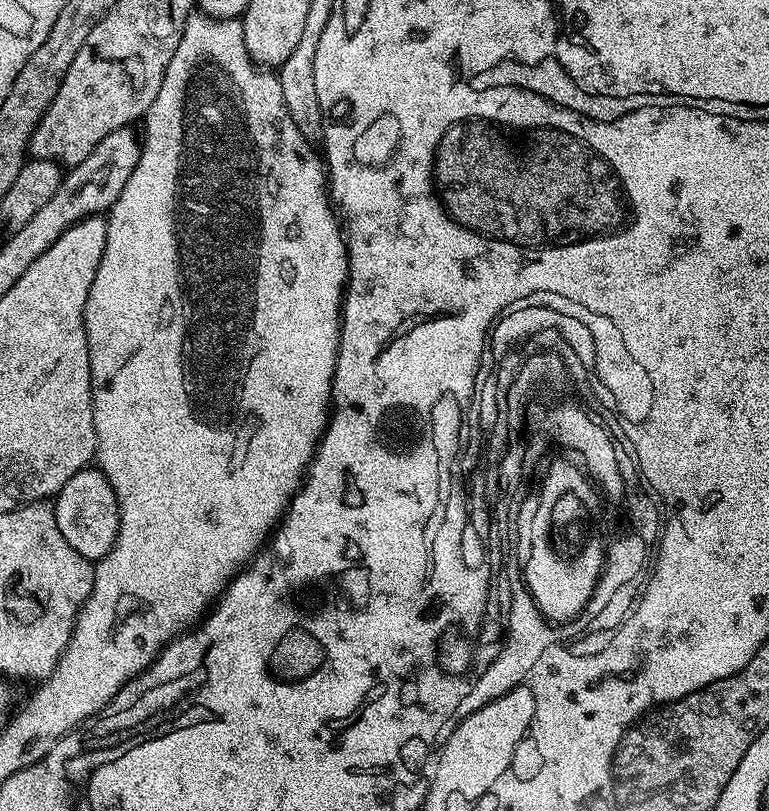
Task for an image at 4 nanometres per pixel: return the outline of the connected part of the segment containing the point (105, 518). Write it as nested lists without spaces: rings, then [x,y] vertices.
[[[89,466],[74,474],[56,493],[53,508],[58,530],[82,557],[95,562],[112,548],[120,525],[120,511],[113,487],[99,469]]]

